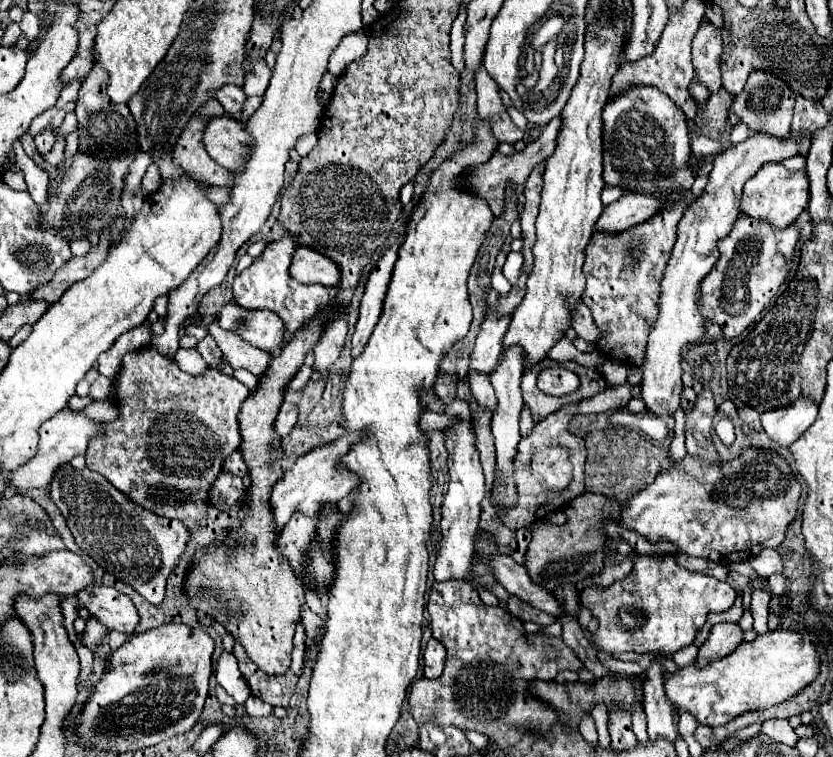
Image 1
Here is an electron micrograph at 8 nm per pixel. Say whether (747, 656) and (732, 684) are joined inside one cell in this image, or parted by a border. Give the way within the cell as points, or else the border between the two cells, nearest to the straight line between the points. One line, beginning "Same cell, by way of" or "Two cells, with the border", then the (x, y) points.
Same cell, by way of (746, 673)

